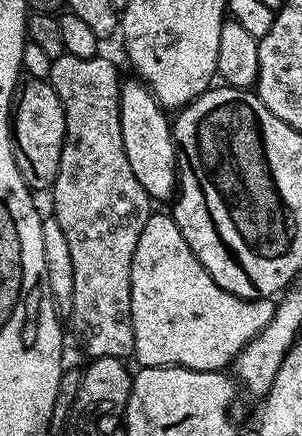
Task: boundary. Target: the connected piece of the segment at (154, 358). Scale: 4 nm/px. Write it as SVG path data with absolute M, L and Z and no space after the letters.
M154 212L138 236L138 248L134 248L134 260L130 264L130 316L134 328L135 361L140 366L181 366L187 370L219 370L231 367L235 363L241 348L270 320L276 311L276 302L272 298L239 298L214 284L210 272L202 268L194 256L186 236L178 228L171 213Z

